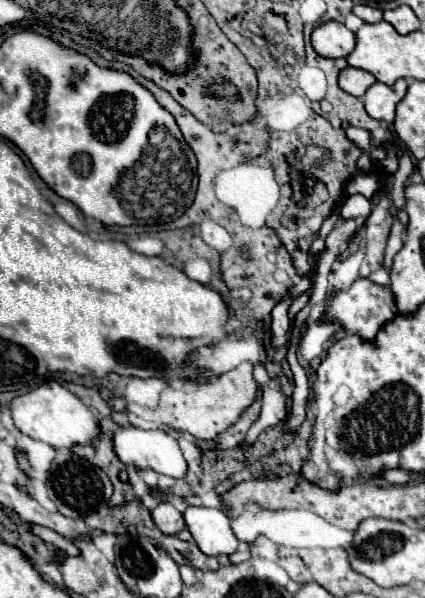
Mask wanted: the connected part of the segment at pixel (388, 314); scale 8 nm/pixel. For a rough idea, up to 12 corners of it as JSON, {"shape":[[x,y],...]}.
{"shape":[[357,278],[329,296],[323,322],[375,342],[397,316],[389,286]]}

